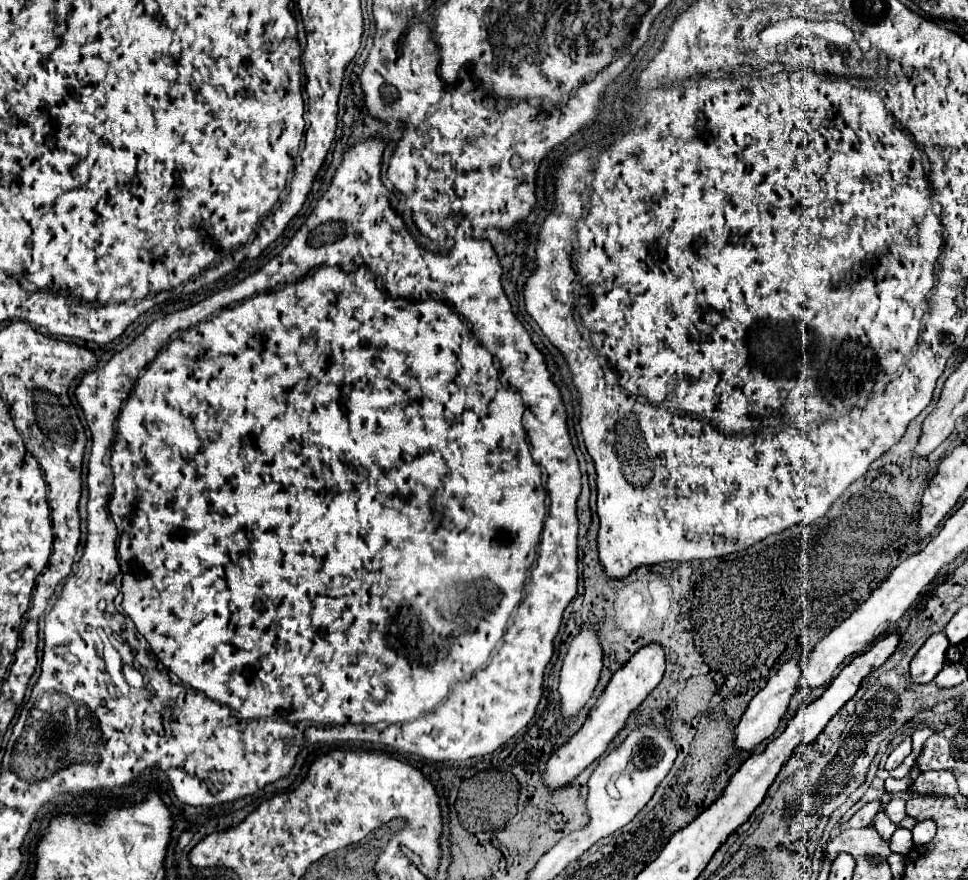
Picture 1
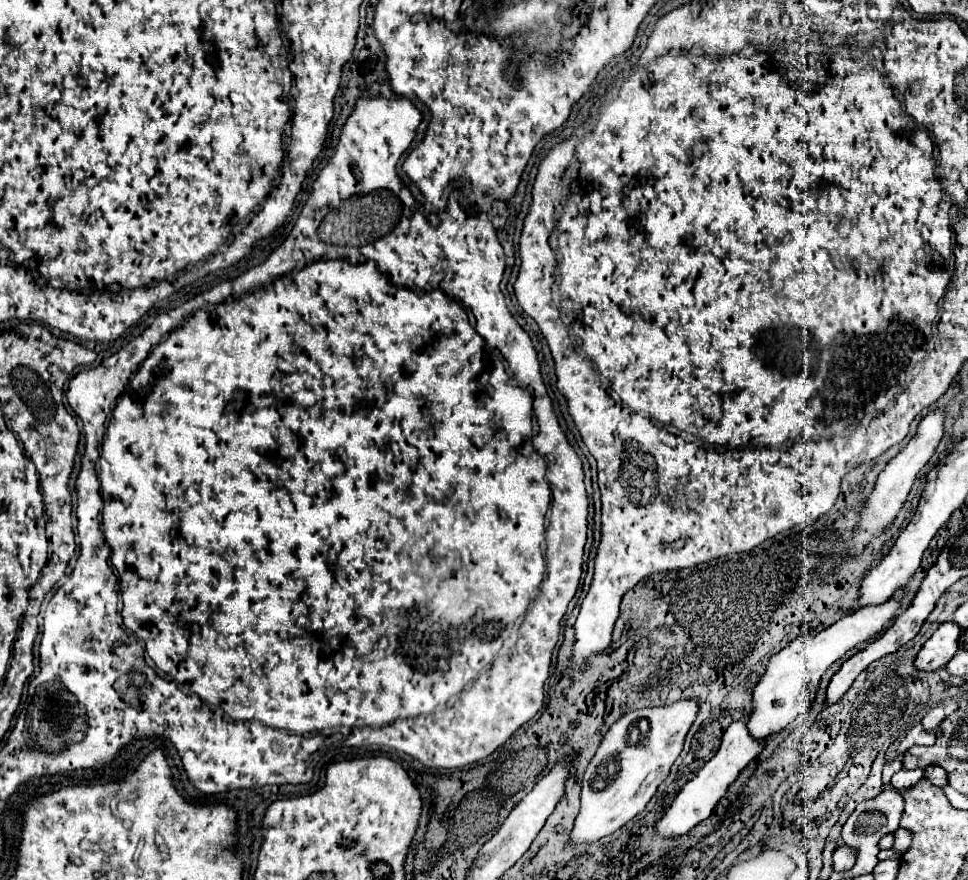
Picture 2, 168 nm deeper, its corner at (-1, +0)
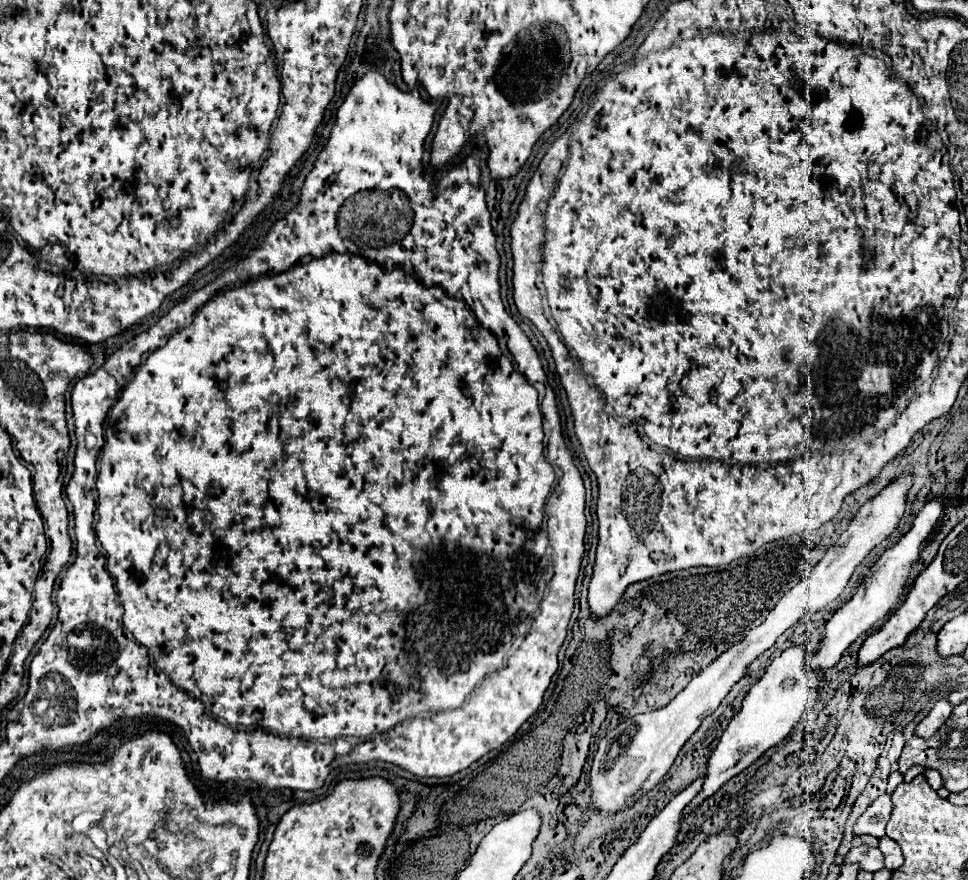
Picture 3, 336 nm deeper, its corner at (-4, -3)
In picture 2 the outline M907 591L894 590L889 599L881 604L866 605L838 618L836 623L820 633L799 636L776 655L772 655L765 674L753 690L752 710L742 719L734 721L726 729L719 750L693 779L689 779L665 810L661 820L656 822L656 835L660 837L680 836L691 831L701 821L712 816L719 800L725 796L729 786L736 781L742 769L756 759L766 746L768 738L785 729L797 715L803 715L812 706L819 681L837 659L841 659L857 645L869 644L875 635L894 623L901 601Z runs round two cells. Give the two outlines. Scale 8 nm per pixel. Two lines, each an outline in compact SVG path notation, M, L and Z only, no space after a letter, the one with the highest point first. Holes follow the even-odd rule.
M904 588L894 590L889 599L881 604L866 605L838 618L836 623L820 633L799 636L791 641L776 655L772 655L765 674L753 690L752 710L748 714L749 733L755 738L768 739L785 729L797 715L803 715L812 706L819 681L837 659L841 659L857 645L869 644L875 635L881 634L885 627L894 623L901 601L907 591Z
M748 714L742 719L734 721L726 729L721 739L719 750L693 779L689 779L674 798L674 801L665 810L661 820L656 822L656 835L660 837L680 836L691 831L701 821L712 816L719 800L725 796L729 786L736 781L742 769L756 759L766 746L768 739L755 738L749 733L747 726Z

